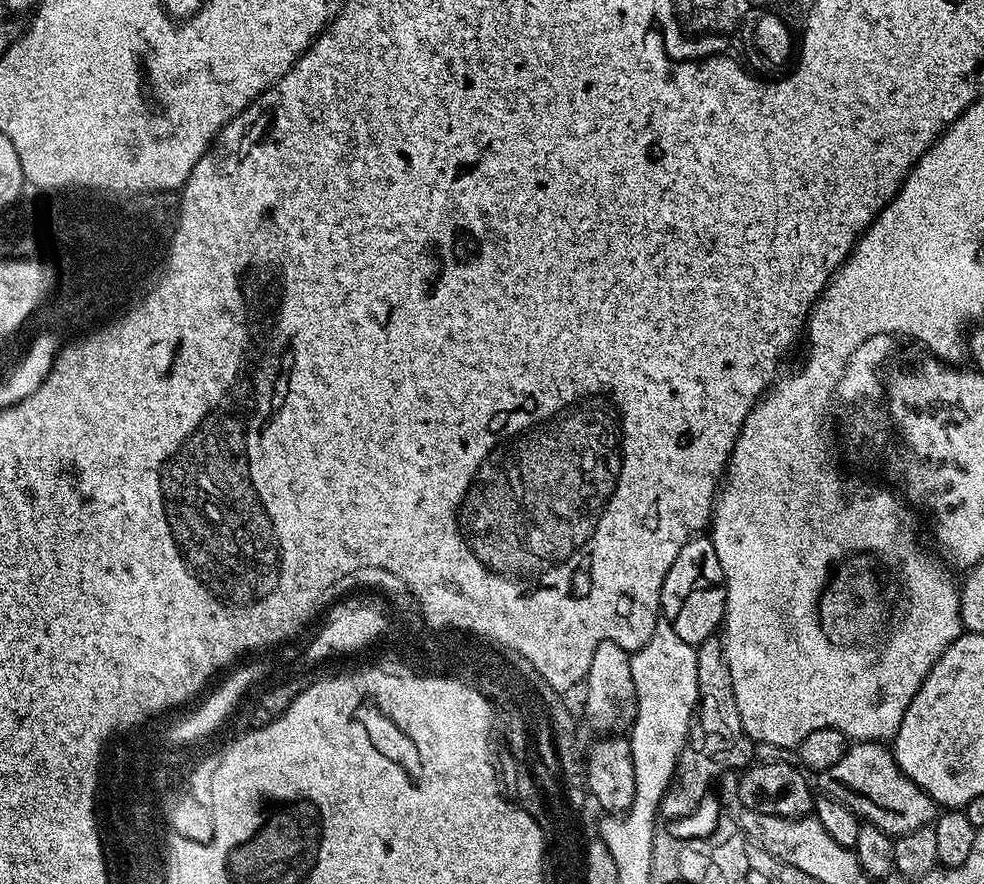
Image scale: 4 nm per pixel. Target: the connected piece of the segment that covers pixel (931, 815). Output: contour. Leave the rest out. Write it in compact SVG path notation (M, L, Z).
M856 742L848 749L848 753L830 766L830 770L819 773L819 791L832 797L833 800L840 800L848 809L856 813L861 821L878 826L887 836L898 837L905 832L913 832L919 828L931 825L938 815L938 805L924 793L917 784L900 772L896 765L896 758L892 755L891 747L880 742Z

